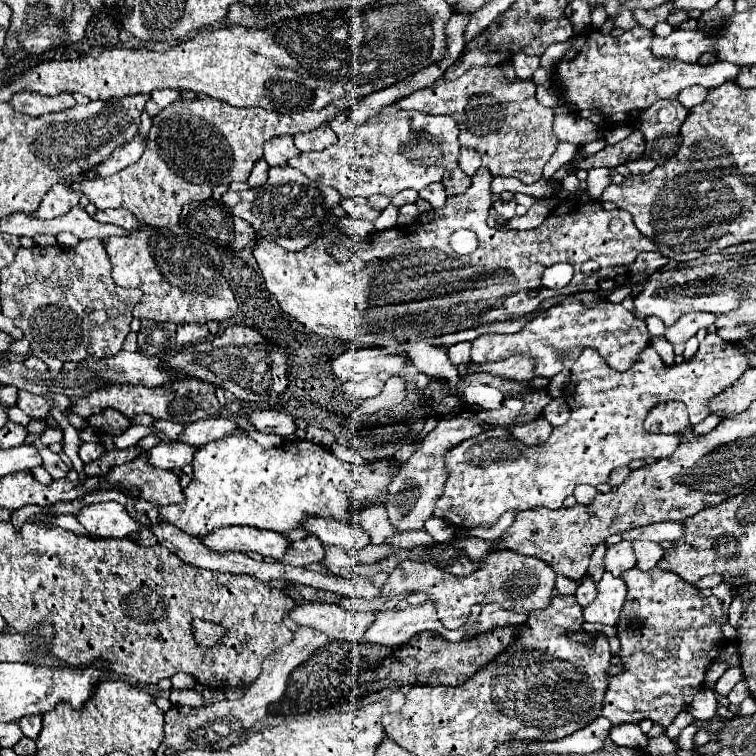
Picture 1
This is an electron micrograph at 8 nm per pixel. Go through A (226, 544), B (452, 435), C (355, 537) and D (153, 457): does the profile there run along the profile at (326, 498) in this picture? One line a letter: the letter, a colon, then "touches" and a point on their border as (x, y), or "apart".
A: touches (242, 525)
B: touches (389, 483)
C: touches (323, 517)
D: touches (193, 455)

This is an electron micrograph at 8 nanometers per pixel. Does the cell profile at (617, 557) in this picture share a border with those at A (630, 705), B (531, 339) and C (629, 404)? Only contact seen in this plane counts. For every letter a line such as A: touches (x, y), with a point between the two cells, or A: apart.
A: touches (626, 570)
B: apart
C: apart

